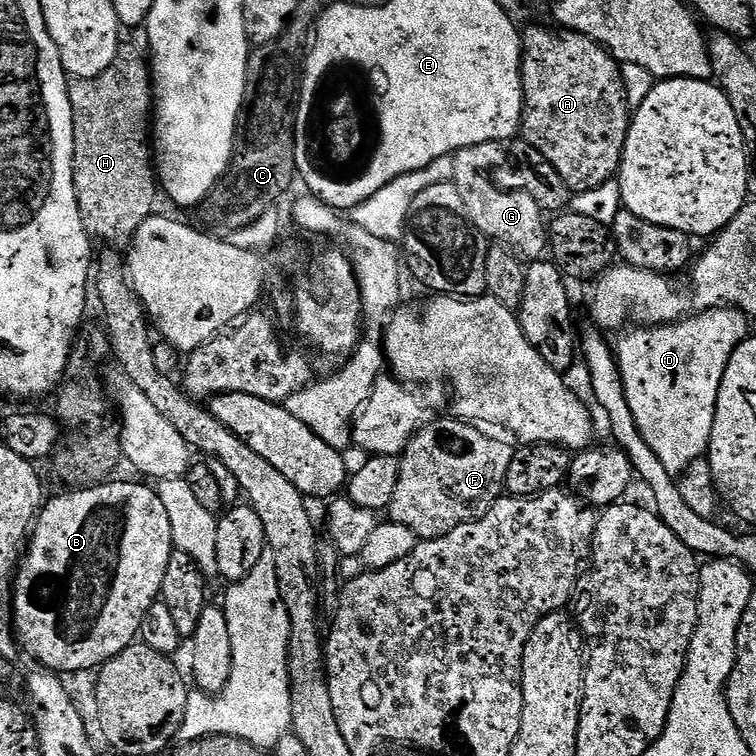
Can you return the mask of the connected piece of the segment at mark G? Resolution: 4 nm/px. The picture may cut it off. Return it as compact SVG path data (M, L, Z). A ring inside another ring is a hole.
M499 143L479 144L463 148L455 153L454 183L458 194L462 194L462 202L466 202L468 219L483 236L500 246L507 246L517 256L528 262L535 262L545 255L550 244L550 232L546 227L546 213L534 202L529 192L517 190L507 192L499 188L488 175L504 160L504 152Z

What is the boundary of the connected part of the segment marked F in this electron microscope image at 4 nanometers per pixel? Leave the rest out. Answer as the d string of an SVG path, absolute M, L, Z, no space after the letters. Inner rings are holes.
M459 418L436 420L420 429L412 441L407 444L400 456L400 474L394 498L386 510L391 523L410 526L421 540L437 540L439 536L450 534L463 524L481 520L496 501L505 495L506 470L514 451L513 445L503 444L500 440L491 440L475 423L465 422Z

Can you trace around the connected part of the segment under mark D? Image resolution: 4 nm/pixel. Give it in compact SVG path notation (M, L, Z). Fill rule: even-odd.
M709 308L685 315L683 320L675 324L636 326L633 332L625 331L624 341L615 345L614 351L620 362L626 390L626 402L630 402L630 414L634 414L634 422L642 438L646 438L650 450L658 454L662 466L666 466L666 470L670 470L674 477L680 478L692 462L708 451L718 406L718 390L734 350L750 335L748 324L749 317L739 308Z

